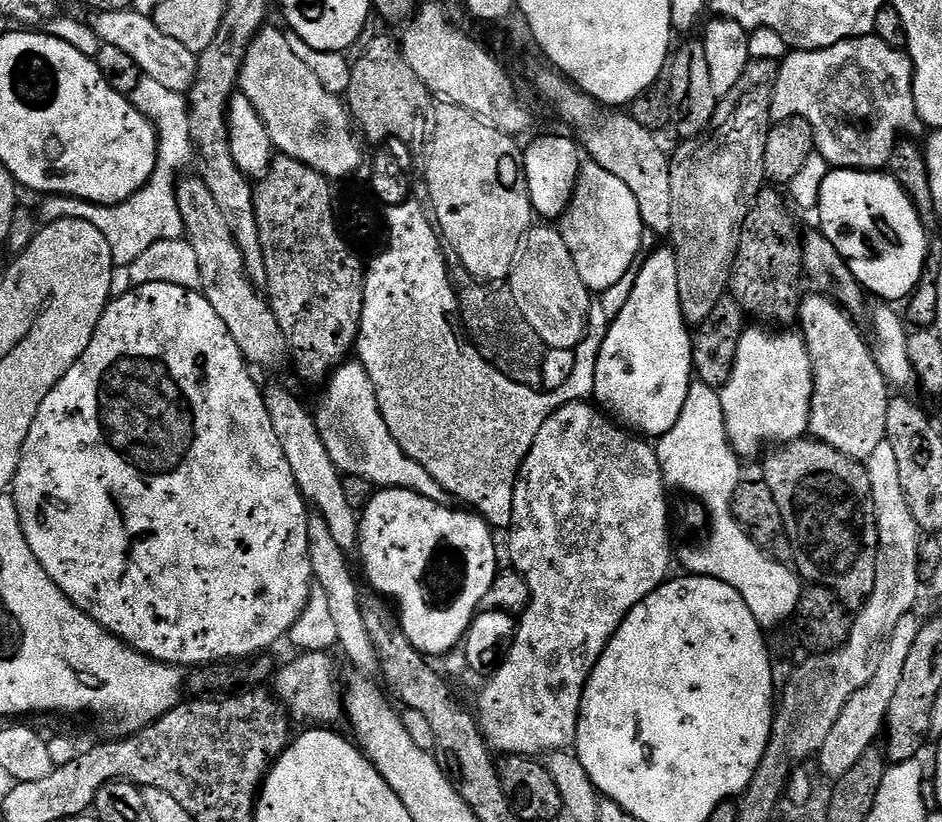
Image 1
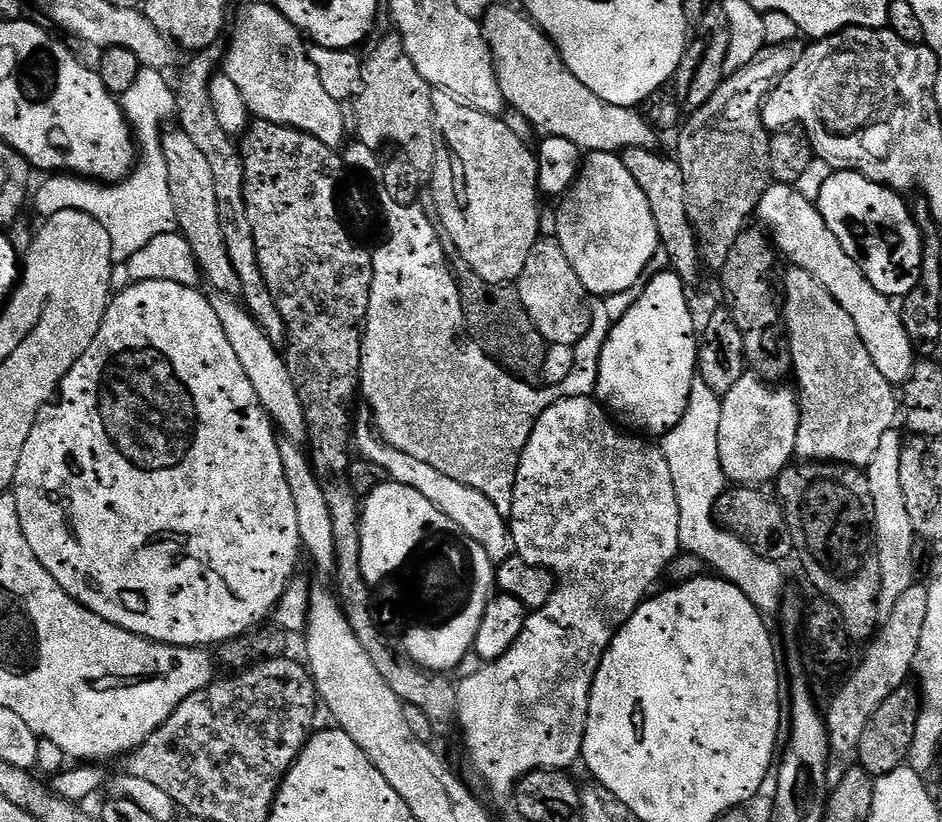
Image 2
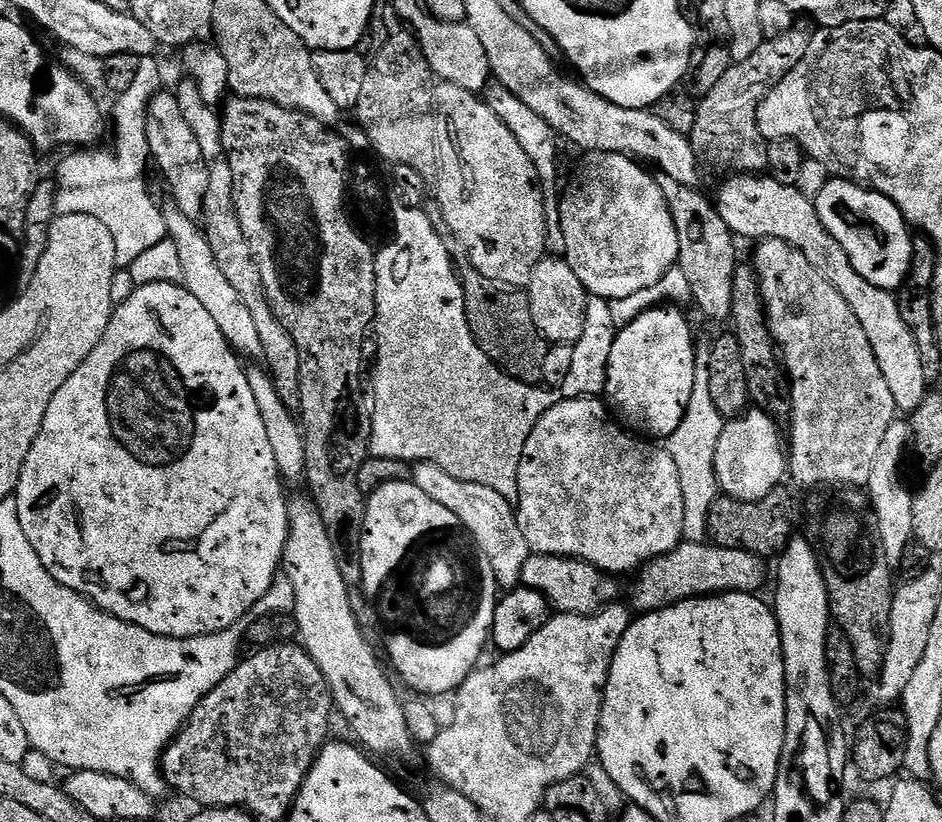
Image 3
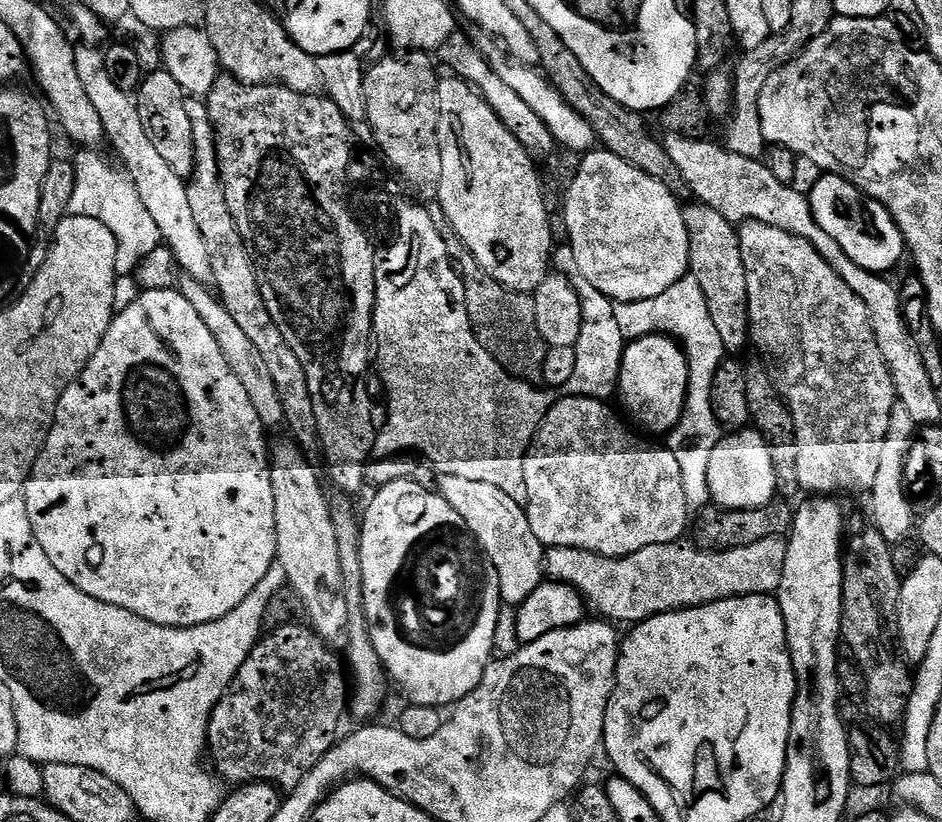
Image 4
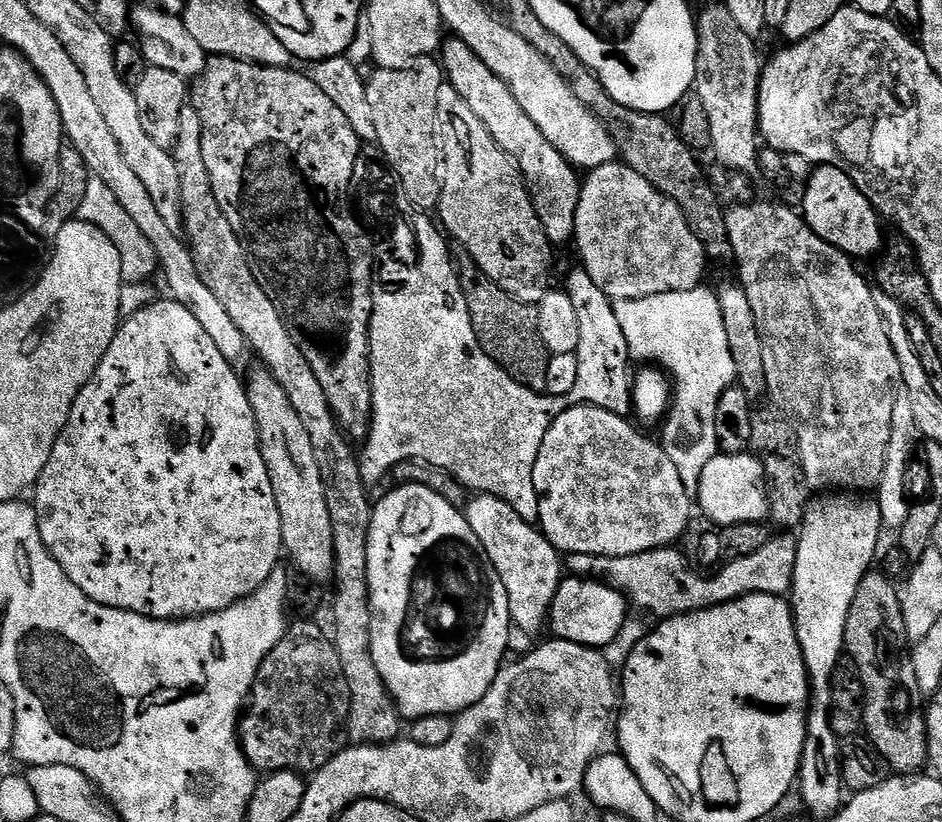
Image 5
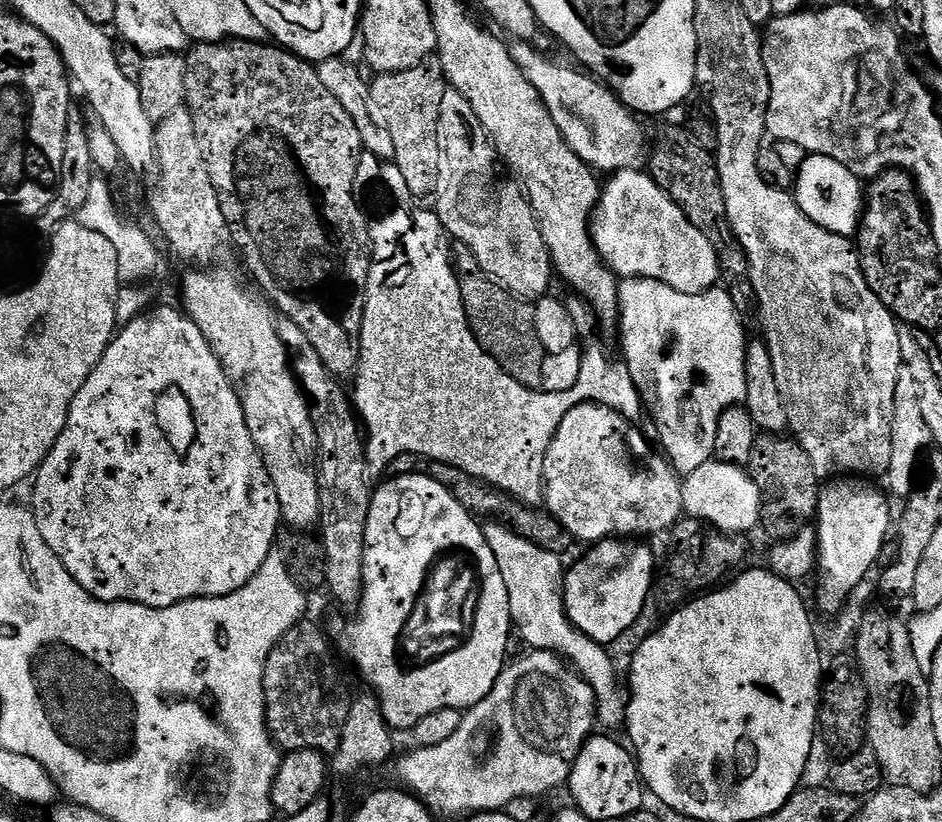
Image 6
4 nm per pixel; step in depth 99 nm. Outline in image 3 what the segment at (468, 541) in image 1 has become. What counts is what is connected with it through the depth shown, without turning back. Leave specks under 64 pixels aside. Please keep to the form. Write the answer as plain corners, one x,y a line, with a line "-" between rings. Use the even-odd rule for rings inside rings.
390,481
367,497
368,509
364,519
364,537
360,561
362,562
362,588
369,597
375,598
381,581
390,578
399,567
408,545
426,530
434,531
454,527
458,521
446,506
438,506
430,494
422,494
418,486
409,481
-
490,558
484,559
484,564
472,564
472,572
476,572
476,576
472,576
472,584
476,584
476,596
480,596
480,614
476,616
475,623
471,623
455,643
446,648
438,648
436,645
412,643
412,640
393,634
388,636
388,656
392,659
397,674
416,691
413,693
423,694
428,698
444,696
447,692
455,693
481,663
480,655
484,652
484,643
489,643
496,613
498,585
494,578
494,570
490,566

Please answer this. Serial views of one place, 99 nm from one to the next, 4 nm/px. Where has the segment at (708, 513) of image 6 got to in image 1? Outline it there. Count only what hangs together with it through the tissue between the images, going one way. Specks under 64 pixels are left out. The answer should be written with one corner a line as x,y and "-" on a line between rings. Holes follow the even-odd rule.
745,327
738,342
738,354
734,358
734,374
730,374
730,382
719,389
728,441
744,462
754,459
756,455
759,457
769,446
783,446
791,440
801,439
809,431
810,406
814,394
812,363
803,335
796,330
763,332
760,328
763,327

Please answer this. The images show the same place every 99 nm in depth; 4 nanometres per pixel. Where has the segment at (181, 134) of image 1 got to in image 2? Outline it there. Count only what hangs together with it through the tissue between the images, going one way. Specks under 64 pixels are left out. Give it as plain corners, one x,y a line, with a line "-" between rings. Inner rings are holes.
141,67
138,79
130,85
130,90
126,90
126,94
119,97
120,108
124,112
124,118
128,121
128,126
132,129
132,135
138,145
136,167
126,179
119,180
116,184
101,184
82,176
52,174
41,179
44,181
37,188
35,185
34,188
36,212
40,218
53,216
62,210
78,210
102,222
102,226
106,226
106,234
110,234
113,265
127,264
131,256
138,254
138,250
142,250
142,246
146,246
153,238
158,238
158,234
170,234
177,231
174,198
170,198
170,178
166,178
166,154
162,154
162,138
166,125
169,123
167,120
171,121
176,114
176,93
170,80
168,84
168,78
163,72

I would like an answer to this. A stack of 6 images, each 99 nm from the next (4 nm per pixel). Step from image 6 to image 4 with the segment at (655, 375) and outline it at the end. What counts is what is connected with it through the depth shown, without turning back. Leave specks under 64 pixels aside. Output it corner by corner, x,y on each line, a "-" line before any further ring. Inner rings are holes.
689,274
674,282
670,290
658,294
658,298
617,303
615,307
615,317
618,318
625,341
663,334
675,338
684,349
688,359
688,397
678,426
666,437
666,447
674,454
674,458
678,458
678,466
682,470
682,491
686,494
689,509
709,507
712,500
708,481
710,454
722,438
720,424
712,409
712,387
714,374
726,359
726,353
722,337
714,327
714,321
710,319
706,294
702,294
702,286
698,286
696,279

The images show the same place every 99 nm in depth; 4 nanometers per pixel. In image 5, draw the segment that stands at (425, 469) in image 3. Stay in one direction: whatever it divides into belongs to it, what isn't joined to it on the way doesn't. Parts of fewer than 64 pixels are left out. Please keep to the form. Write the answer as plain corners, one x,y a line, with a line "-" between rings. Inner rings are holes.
473,495
467,501
466,515
471,535
476,535
475,543
494,566
498,578
502,578
502,586
506,586
512,624
524,632
536,632
543,624
545,627
552,599
562,579
561,553
536,524
518,518
516,511
497,496

